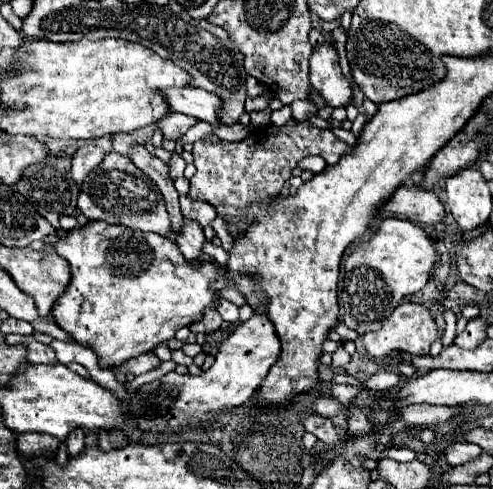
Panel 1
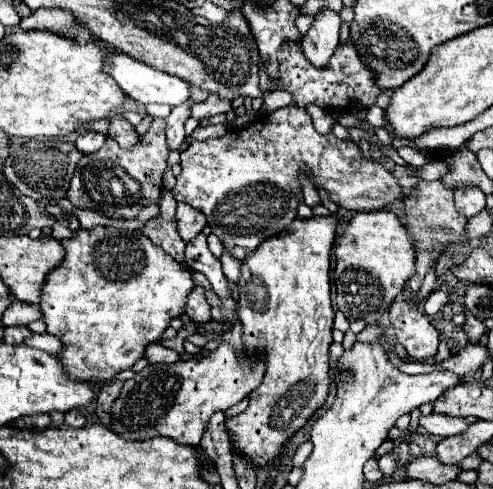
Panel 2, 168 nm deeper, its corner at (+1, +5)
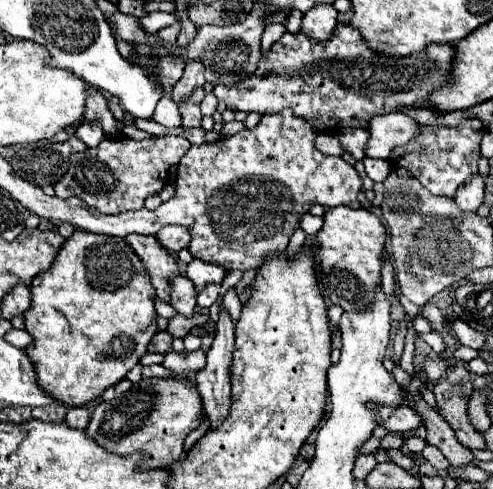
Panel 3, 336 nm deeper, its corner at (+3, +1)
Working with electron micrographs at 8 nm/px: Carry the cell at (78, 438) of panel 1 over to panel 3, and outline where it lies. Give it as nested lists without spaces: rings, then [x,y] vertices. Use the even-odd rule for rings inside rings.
[[[70,407],[66,413],[66,425],[72,429],[86,429],[88,427],[88,411],[86,407]]]

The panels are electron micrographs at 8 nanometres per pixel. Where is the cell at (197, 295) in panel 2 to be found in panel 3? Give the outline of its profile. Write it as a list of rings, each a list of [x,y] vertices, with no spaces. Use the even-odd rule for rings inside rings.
[[[184,275],[172,281],[172,307],[184,317],[196,315],[196,287]]]

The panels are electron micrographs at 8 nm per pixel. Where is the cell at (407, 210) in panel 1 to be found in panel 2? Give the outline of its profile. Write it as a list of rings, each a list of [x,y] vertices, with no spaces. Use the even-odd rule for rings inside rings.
[[[298,105],[262,115],[248,127],[228,129],[222,137],[192,141],[180,161],[182,173],[172,191],[174,199],[202,211],[224,249],[240,251],[230,253],[238,261],[268,237],[286,231],[298,217],[296,209],[302,203],[298,177],[304,167],[310,167],[310,177],[318,177],[318,187],[328,193],[328,199],[348,211],[378,211],[404,197],[402,187],[380,163],[364,159],[352,141],[336,139],[332,133],[320,135],[308,111]]]

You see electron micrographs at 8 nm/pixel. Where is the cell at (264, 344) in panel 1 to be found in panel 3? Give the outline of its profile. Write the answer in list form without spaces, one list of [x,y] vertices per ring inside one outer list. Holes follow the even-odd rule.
[[[182,373],[174,379],[142,379],[120,397],[102,401],[86,427],[88,437],[118,455],[144,453],[140,469],[164,469],[174,465],[184,451],[186,435],[204,419],[204,403],[194,375],[196,373]]]

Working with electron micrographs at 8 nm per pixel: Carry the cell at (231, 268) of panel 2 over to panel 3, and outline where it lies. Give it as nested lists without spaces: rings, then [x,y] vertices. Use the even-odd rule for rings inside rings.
[[[234,288],[229,289],[228,292],[224,295],[223,305],[228,313],[230,313],[233,323],[236,324],[241,315],[242,304]]]

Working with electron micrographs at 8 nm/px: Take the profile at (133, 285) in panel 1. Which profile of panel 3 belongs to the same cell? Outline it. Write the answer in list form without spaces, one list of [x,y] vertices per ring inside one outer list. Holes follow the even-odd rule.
[[[74,231],[74,235],[70,239],[64,241],[58,257],[54,259],[54,263],[50,265],[48,271],[38,273],[30,285],[32,291],[32,305],[30,309],[24,313],[24,323],[26,323],[26,331],[34,337],[34,345],[32,349],[26,349],[26,353],[30,353],[28,357],[32,357],[32,363],[36,365],[36,373],[40,377],[40,383],[44,385],[44,389],[48,389],[48,393],[52,393],[52,397],[60,397],[60,401],[64,401],[70,407],[80,407],[96,397],[100,397],[108,387],[120,383],[126,373],[138,365],[140,357],[146,353],[148,343],[152,341],[152,337],[158,333],[158,313],[156,313],[156,289],[152,287],[150,275],[144,267],[144,263],[140,261],[140,257],[132,251],[132,247],[128,245],[126,239],[122,237],[110,237],[110,235],[94,235],[94,233],[84,233],[84,231]]]

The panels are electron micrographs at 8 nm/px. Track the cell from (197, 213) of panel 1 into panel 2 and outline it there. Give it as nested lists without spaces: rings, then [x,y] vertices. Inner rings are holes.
[[[178,203],[174,219],[176,219],[176,227],[178,227],[178,233],[184,243],[192,241],[206,225],[206,217],[186,203]]]

